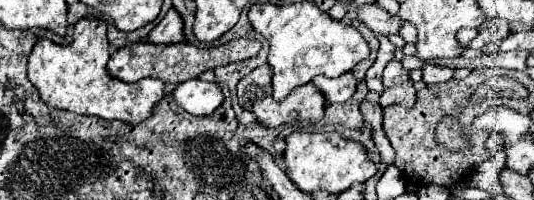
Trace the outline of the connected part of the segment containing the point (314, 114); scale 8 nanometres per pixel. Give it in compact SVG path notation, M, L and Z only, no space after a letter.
M266 63L253 69L249 75L245 75L239 85L237 85L237 97L239 97L239 105L243 109L249 109L255 113L257 121L263 123L265 127L279 127L283 123L289 123L289 121L319 121L323 117L323 105L325 105L325 95L311 83L299 87L299 89L293 89L291 95L283 101L275 101L271 91L273 87L271 84L272 68Z

